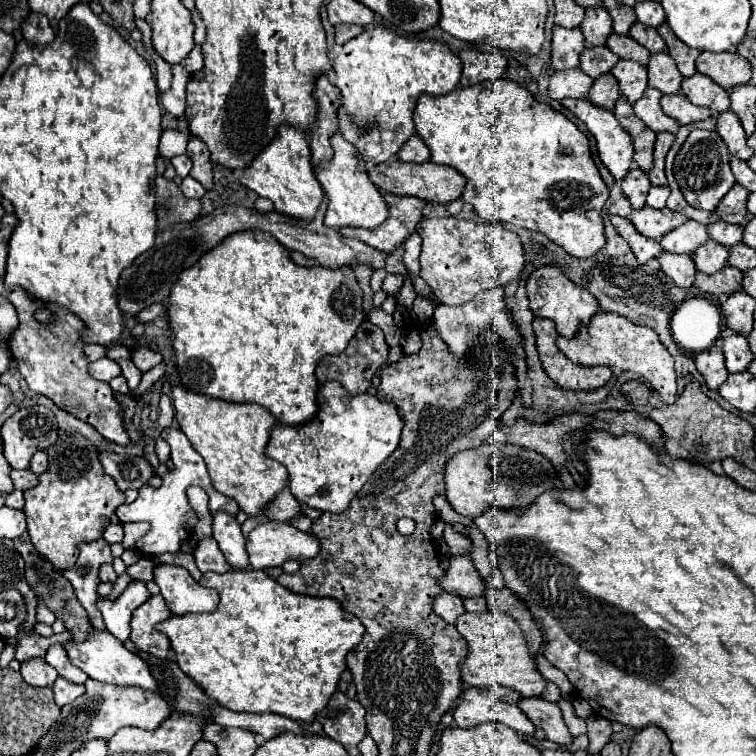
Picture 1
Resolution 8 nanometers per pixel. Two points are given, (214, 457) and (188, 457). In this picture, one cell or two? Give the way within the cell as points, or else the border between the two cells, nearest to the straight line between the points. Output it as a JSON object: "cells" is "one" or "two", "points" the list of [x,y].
{"cells":"two","points":[[180,428],[194,445],[198,454],[204,459],[214,488],[228,496],[228,498],[234,499],[238,503],[240,511]]}

